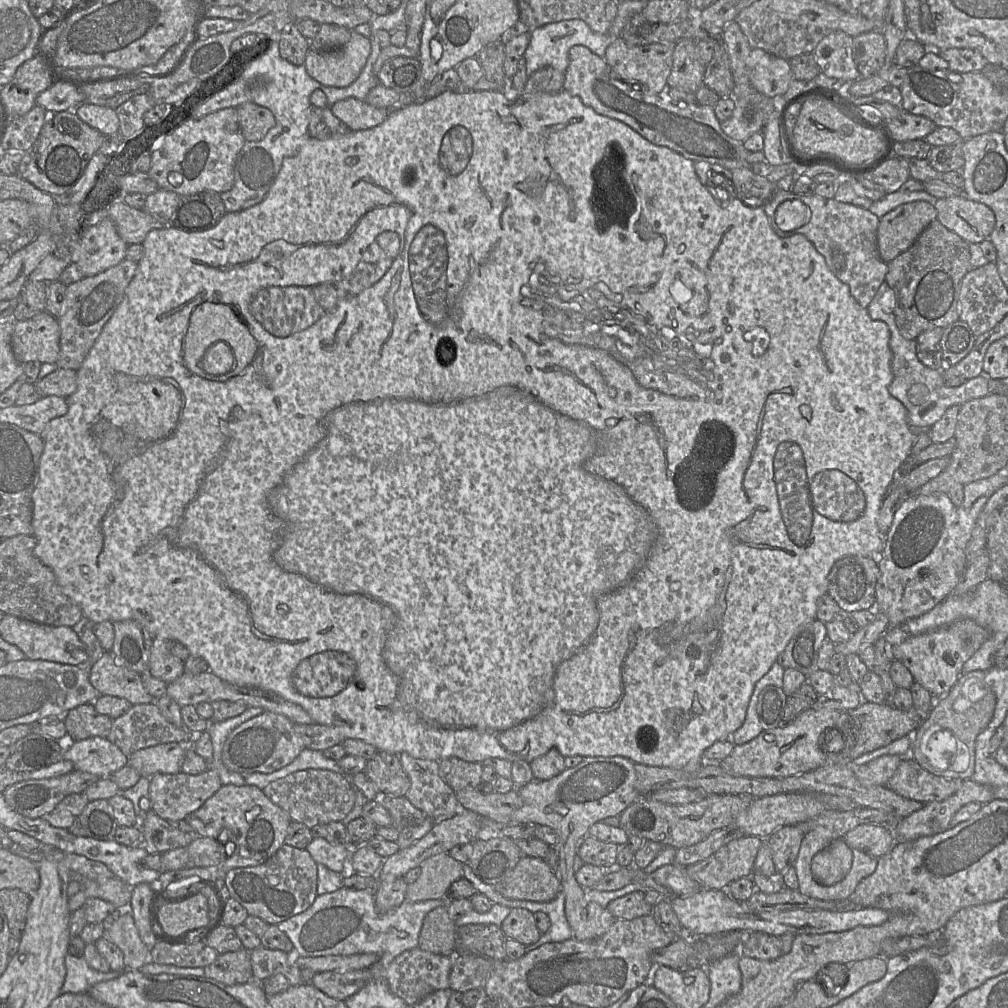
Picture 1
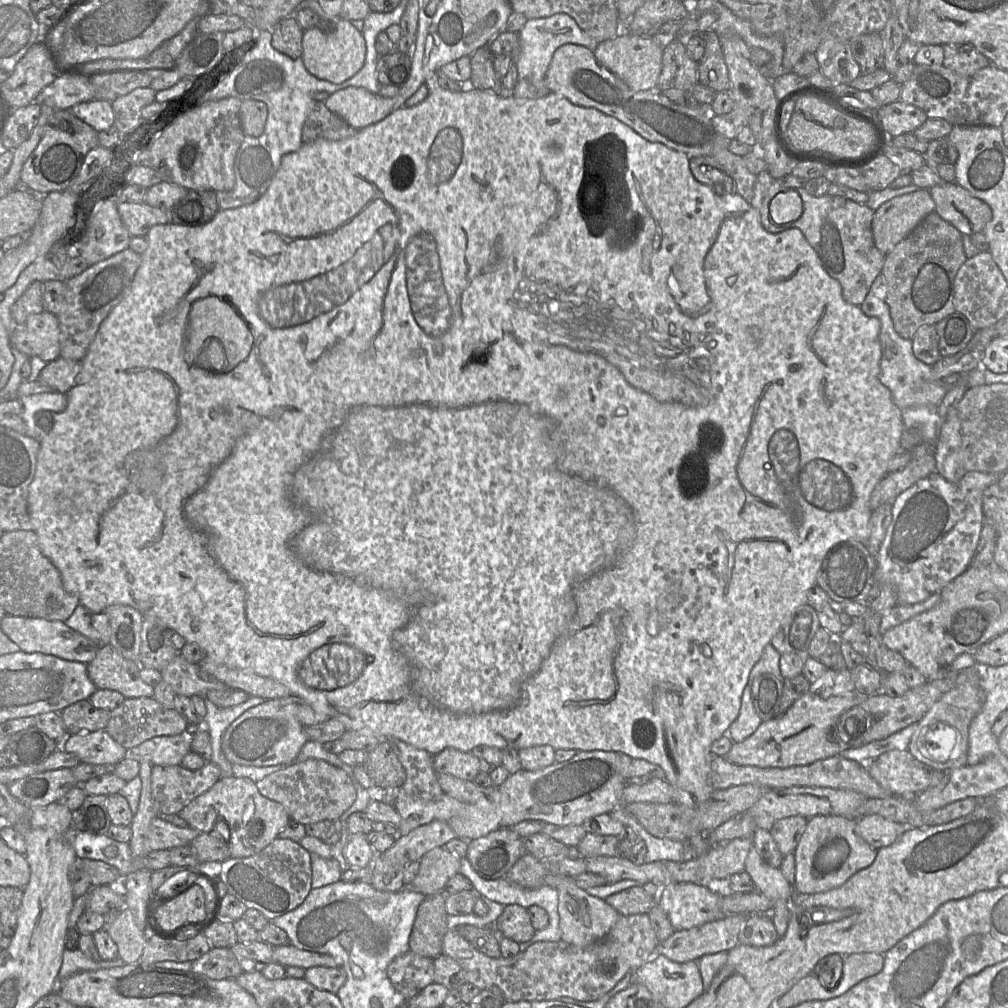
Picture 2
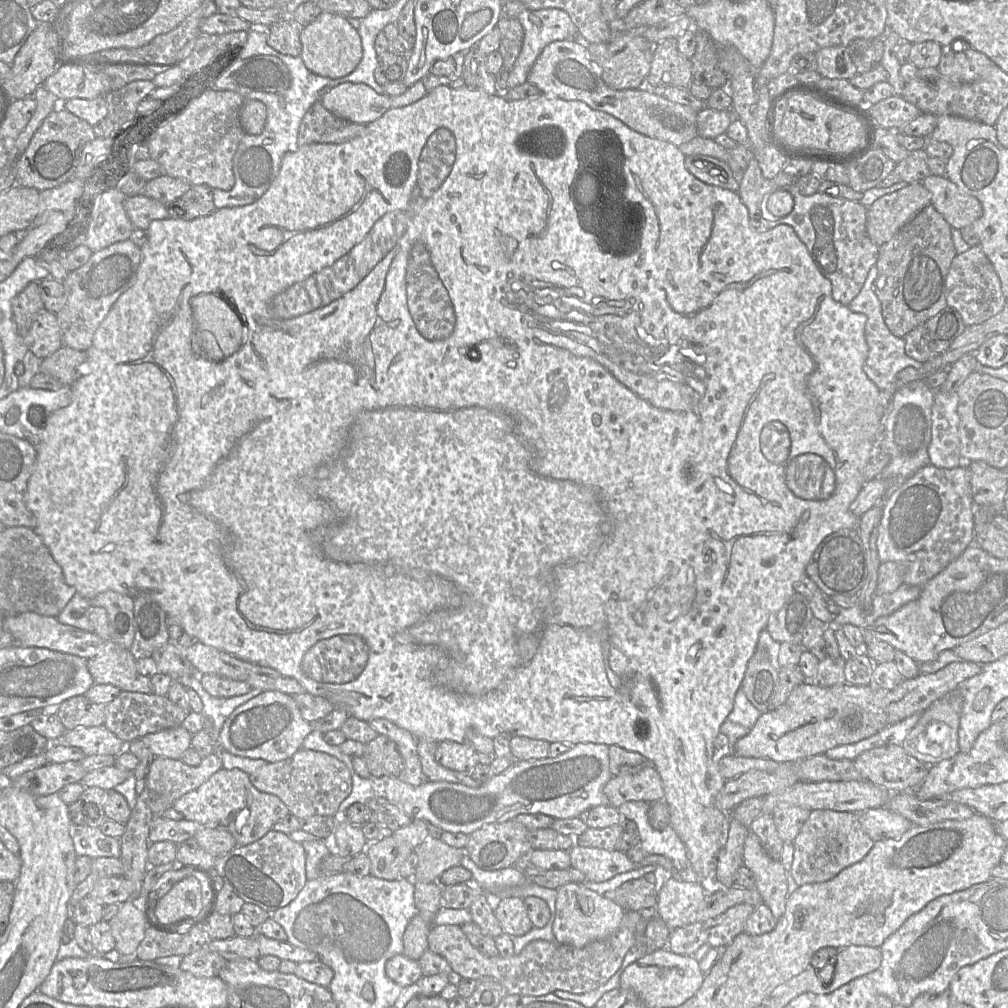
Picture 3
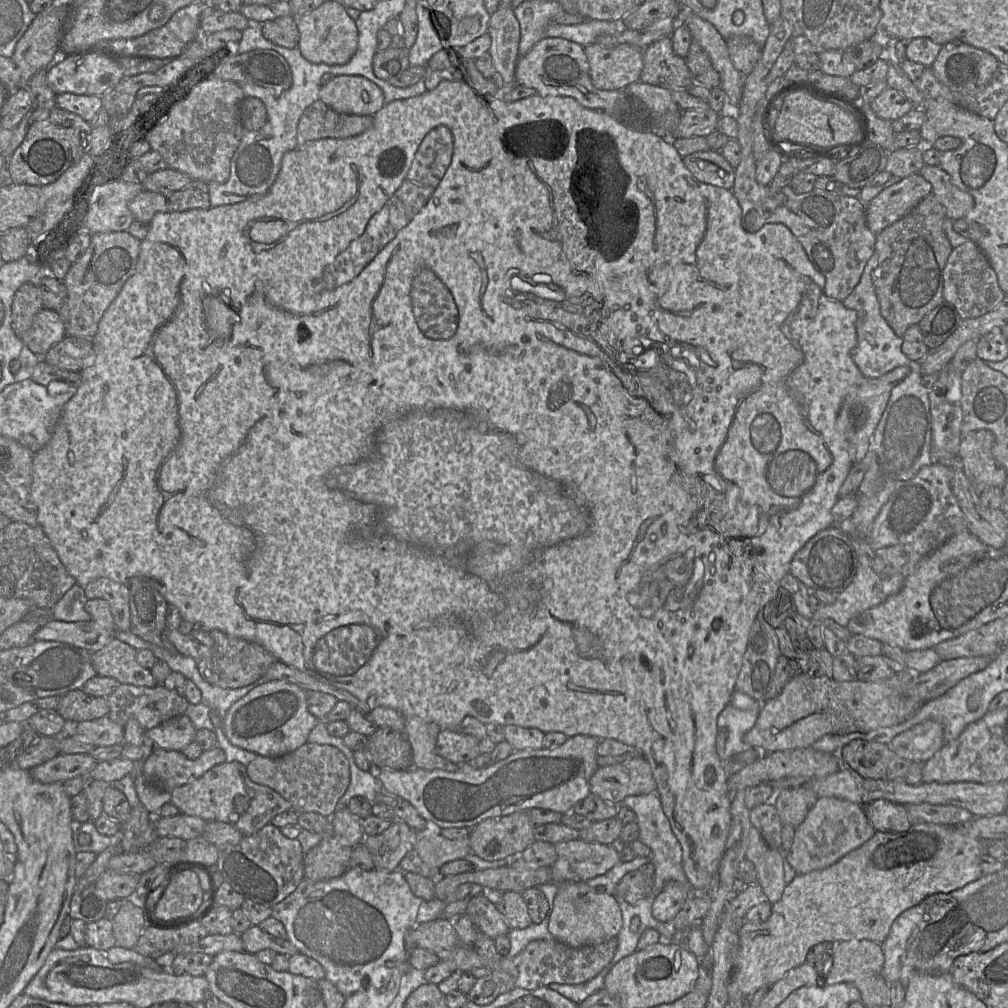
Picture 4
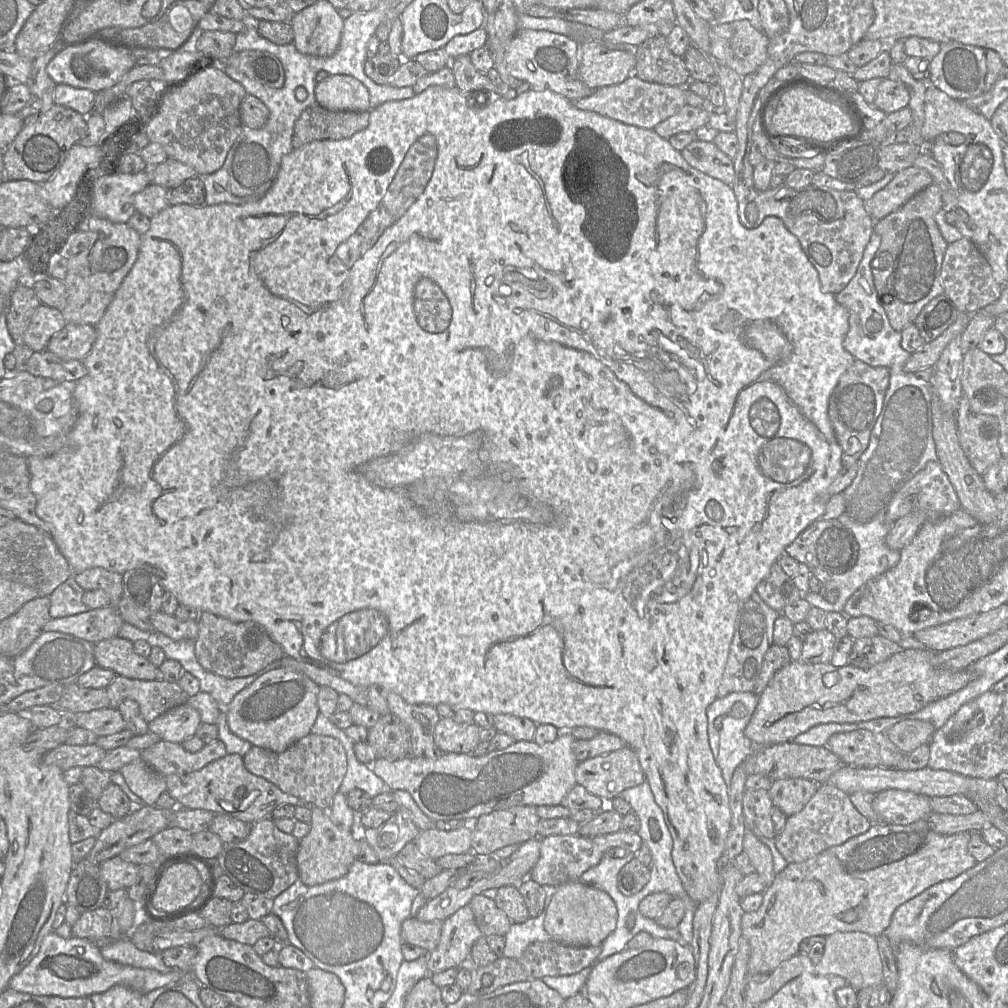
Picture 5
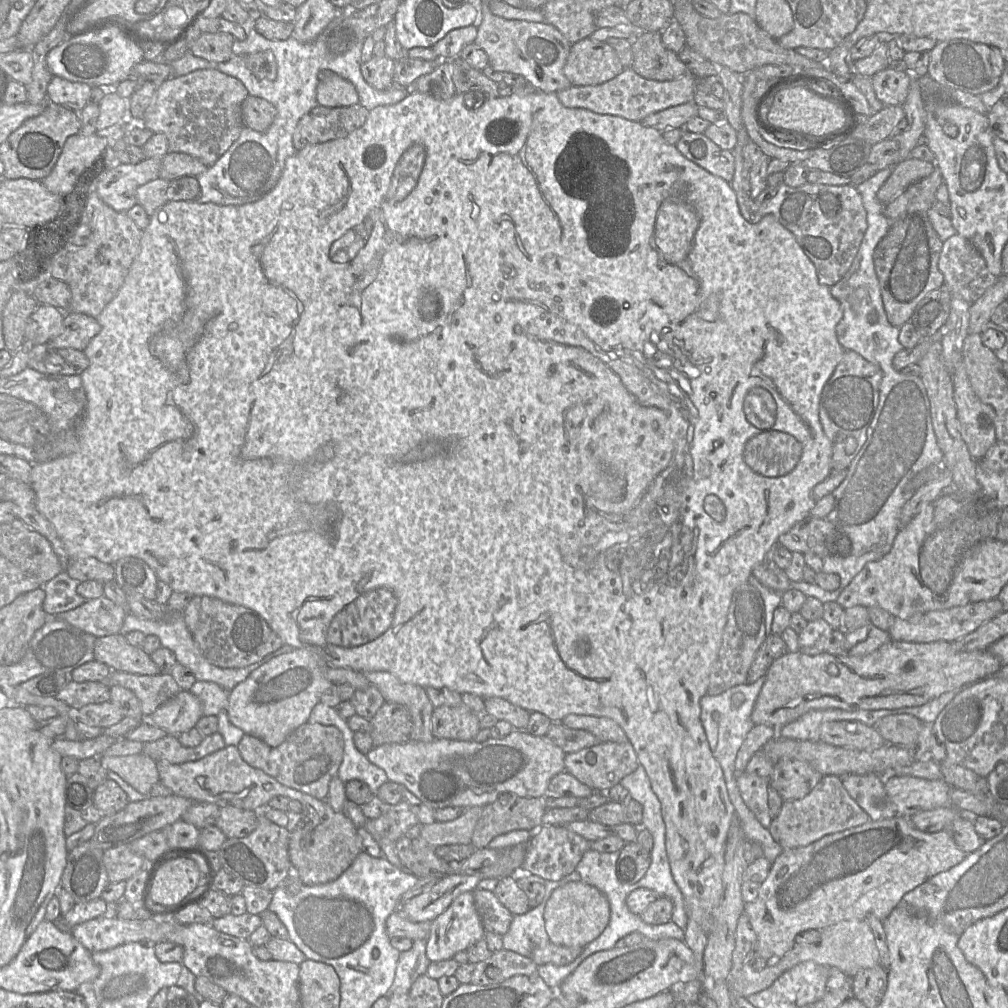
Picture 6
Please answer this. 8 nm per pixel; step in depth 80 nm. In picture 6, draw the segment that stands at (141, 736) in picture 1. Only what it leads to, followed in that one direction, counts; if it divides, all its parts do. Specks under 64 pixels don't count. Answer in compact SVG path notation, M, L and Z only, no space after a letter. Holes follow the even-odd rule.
M112 672L107 683L109 687L118 685L135 694L140 702L144 720L181 691L170 674L162 673L150 676Z

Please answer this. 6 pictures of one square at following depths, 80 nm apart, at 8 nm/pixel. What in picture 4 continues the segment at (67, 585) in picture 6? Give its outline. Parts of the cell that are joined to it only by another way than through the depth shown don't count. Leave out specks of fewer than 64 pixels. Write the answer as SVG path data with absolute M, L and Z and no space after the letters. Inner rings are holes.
M73 585L52 608L52 619L64 622L85 622L91 616L85 610L87 597L83 588Z

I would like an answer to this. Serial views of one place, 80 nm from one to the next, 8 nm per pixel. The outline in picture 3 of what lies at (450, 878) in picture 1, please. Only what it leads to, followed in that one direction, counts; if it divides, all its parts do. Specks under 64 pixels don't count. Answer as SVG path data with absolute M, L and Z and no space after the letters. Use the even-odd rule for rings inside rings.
M440 836L431 837L421 843L415 850L418 865L413 882L438 882L441 874L454 866L460 865L465 849L454 848L444 843Z

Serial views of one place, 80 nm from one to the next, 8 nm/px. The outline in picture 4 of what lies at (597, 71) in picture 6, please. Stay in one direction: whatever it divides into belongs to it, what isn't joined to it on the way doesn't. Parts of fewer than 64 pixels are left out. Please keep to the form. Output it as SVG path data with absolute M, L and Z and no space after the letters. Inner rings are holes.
M596 42L584 47L589 74L595 87L621 90L639 81L643 68L643 49L627 43L605 48Z

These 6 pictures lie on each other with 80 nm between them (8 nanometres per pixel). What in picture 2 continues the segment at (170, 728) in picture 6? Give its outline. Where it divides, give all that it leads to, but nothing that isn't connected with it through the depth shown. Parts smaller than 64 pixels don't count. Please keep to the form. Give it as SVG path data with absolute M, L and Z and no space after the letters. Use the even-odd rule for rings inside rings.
M187 735L158 736L130 751L127 750L127 757L137 761L148 760L153 766L174 766L181 765L182 759L189 751L190 737Z

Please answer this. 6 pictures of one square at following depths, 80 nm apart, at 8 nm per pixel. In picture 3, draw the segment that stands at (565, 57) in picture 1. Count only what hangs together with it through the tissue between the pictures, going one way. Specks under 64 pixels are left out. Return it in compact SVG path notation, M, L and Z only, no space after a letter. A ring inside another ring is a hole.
M525 8L518 16L518 19L524 30L524 41L520 55L509 75L507 81L508 88L514 88L528 82L528 75L535 61L545 46L547 46L549 43L561 40L573 40L587 48L588 45L591 44L579 34L576 25L564 10L558 8L547 8L533 11Z

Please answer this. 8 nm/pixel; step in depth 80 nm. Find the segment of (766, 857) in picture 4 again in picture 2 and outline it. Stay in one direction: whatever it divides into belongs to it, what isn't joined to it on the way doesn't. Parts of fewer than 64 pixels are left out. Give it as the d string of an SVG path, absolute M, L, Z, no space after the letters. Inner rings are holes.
M753 846L746 858L745 871L753 880L757 890L772 903L770 917L776 927L778 937L782 937L790 918L790 899L792 887L785 879L780 868L768 865Z

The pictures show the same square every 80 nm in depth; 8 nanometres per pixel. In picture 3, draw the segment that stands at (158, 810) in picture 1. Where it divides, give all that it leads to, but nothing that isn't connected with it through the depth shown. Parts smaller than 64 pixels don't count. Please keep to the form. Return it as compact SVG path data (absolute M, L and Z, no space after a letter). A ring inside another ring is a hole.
M216 752L202 759L199 766L191 767L184 764L180 759L155 757L151 763L148 777L147 789L150 798L165 803L165 809L172 808L173 804L186 793L195 790L206 782L214 773L222 768L222 759Z

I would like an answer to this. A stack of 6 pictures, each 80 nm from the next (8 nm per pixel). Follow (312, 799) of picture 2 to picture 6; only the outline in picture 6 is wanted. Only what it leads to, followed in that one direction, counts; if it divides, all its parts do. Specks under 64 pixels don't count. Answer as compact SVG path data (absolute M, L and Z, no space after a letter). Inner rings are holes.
M307 722L295 729L277 747L270 747L248 734L243 735L237 747L242 759L251 767L262 770L284 786L318 800L326 800L330 781L338 776L343 760L344 741L336 727Z

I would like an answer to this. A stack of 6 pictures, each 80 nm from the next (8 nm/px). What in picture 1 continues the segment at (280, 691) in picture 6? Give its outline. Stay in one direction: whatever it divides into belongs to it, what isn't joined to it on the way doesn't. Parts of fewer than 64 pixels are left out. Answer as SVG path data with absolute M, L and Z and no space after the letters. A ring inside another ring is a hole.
M264 711L230 733L223 745L222 762L228 770L242 776L269 774L287 766L304 748L304 742L295 733L293 722L283 715Z

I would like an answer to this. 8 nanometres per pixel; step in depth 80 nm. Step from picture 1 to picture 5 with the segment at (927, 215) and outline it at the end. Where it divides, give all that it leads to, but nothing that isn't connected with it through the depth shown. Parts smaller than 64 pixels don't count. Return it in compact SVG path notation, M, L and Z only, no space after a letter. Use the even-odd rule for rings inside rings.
M915 165L897 172L893 179L866 202L867 210L877 222L897 211L915 194L933 182L930 174Z

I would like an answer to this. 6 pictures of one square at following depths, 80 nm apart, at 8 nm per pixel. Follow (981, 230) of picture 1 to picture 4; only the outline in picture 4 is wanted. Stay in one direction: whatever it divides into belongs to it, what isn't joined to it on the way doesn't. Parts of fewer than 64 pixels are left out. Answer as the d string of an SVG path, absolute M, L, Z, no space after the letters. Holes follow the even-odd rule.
M924 165L920 173L931 185L932 193L951 220L964 219L973 209L973 197L953 184L950 176L940 166Z

